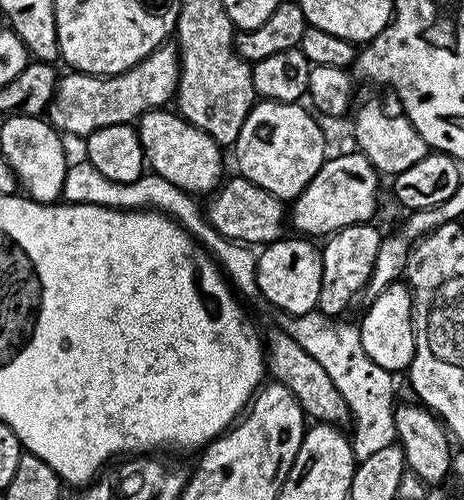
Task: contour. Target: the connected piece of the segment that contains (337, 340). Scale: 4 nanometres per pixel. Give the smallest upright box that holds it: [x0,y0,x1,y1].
[62,162,397,463]

